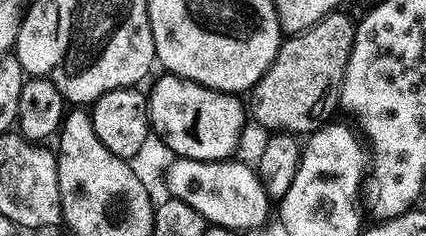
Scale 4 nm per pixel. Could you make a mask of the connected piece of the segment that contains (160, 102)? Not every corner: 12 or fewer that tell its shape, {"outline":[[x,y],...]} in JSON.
{"outline":[[160,74],[150,128],[185,160],[237,155],[241,97]]}

